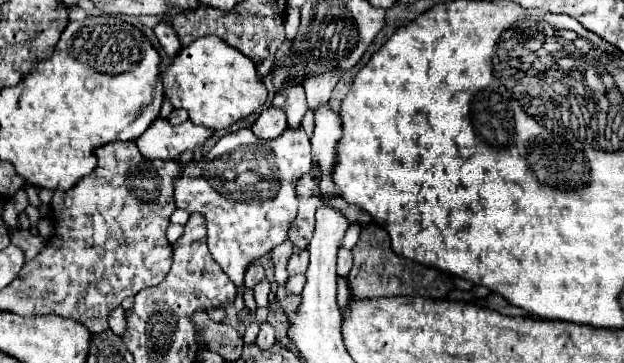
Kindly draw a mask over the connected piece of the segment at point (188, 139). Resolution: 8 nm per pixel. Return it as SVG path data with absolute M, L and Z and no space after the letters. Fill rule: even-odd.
M158 118L146 134L136 138L138 148L142 150L142 156L146 158L178 158L184 150L198 150L204 148L214 136L214 130L206 130L206 126L192 124L186 120L180 126L172 126L170 122Z

